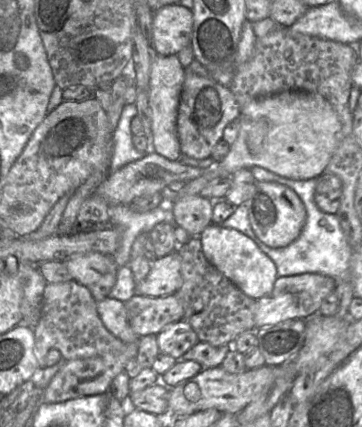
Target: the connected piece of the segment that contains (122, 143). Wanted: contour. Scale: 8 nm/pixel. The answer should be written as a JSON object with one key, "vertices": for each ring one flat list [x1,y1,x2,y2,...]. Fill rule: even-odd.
{"vertices":[[135,104,124,106,118,125,113,132,113,150,109,174,147,155,146,152,138,151,133,145,131,121,136,115,137,107]]}

